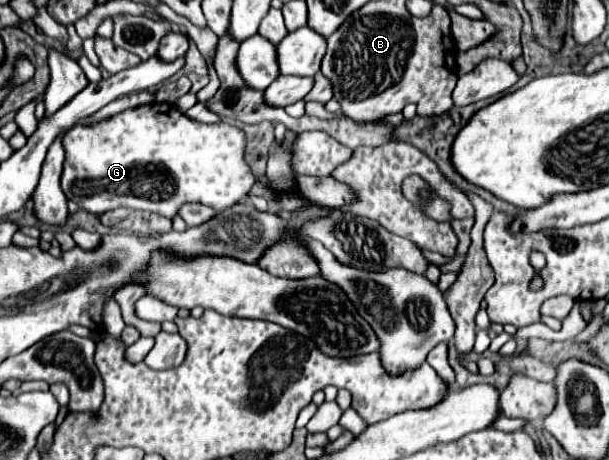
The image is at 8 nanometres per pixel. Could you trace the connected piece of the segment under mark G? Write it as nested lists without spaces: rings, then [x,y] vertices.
[[[150,103],[150,107],[122,111],[122,115],[108,119],[106,123],[98,123],[94,127],[76,125],[66,131],[64,149],[66,161],[62,173],[62,191],[78,207],[94,215],[102,215],[104,211],[116,207],[130,207],[152,211],[164,217],[174,217],[182,203],[202,203],[212,207],[214,211],[224,211],[226,207],[244,201],[256,181],[244,161],[244,131],[224,121],[212,125],[192,121],[182,115],[178,107],[174,111],[174,107],[168,103]]]

